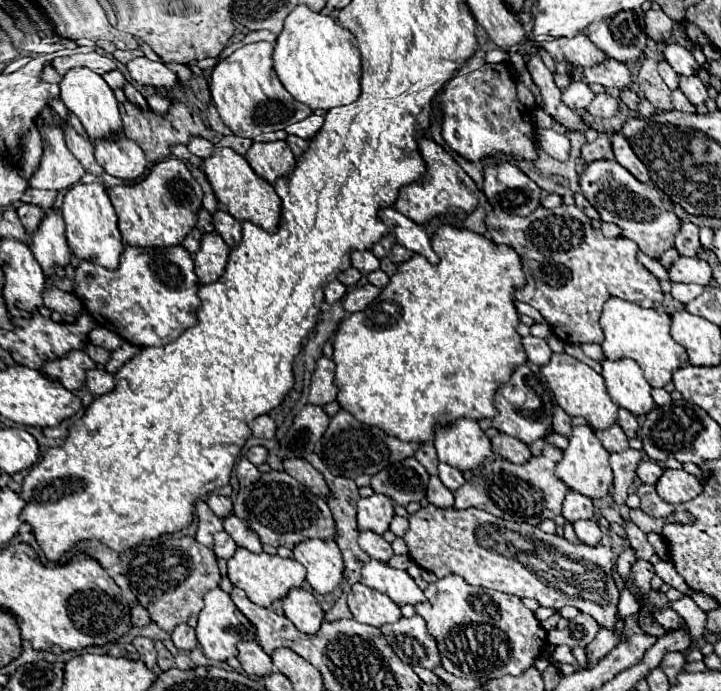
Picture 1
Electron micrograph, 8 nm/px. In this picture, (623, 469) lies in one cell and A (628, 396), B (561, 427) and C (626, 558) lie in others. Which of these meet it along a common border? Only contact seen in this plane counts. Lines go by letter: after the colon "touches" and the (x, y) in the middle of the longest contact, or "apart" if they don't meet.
A: apart
B: apart
C: apart

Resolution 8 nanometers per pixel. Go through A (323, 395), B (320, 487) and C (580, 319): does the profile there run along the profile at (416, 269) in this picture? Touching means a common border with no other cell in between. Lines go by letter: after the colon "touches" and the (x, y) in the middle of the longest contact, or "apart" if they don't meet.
A: touches (334, 378)
B: apart
C: touches (520, 260)

